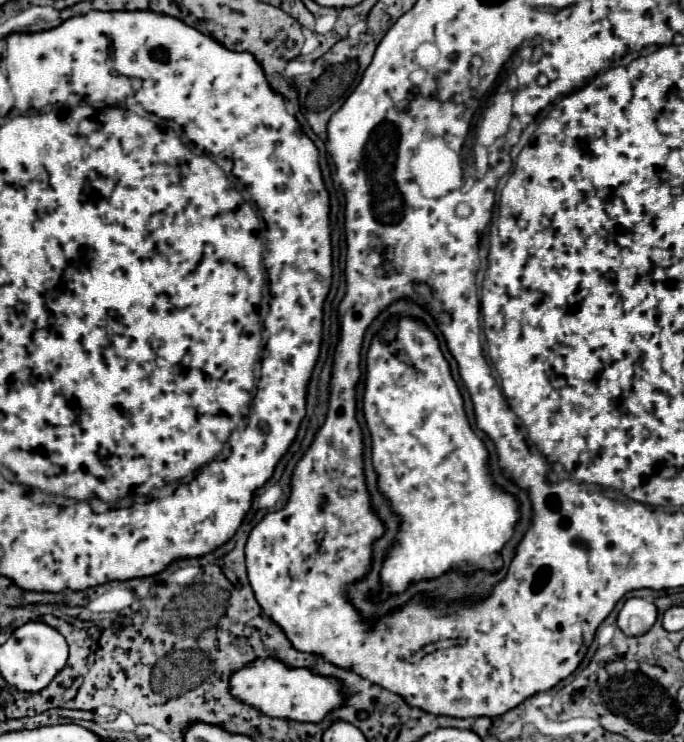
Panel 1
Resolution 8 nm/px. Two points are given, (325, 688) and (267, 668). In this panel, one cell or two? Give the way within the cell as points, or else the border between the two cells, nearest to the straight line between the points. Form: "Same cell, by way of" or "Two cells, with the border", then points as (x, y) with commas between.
Same cell, by way of (296, 684)

